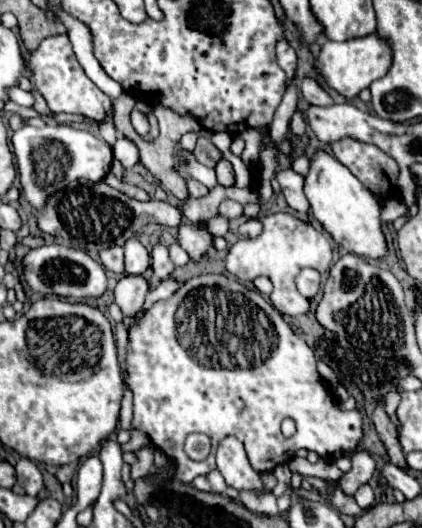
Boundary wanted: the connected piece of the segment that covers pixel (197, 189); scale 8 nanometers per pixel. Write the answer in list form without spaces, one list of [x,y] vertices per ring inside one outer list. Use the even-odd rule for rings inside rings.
[[[184,176],[186,182],[188,182],[188,190],[190,190],[190,196],[192,198],[202,198],[202,196],[208,196],[208,188],[204,184],[200,184],[198,180],[192,180],[190,176]]]

